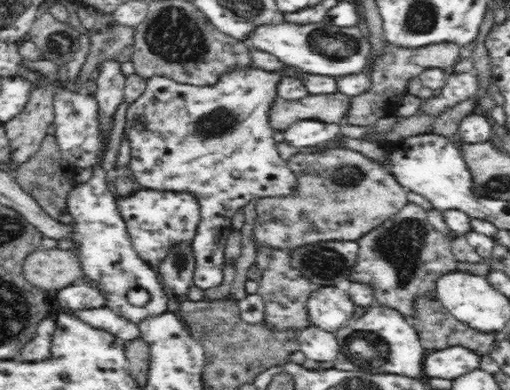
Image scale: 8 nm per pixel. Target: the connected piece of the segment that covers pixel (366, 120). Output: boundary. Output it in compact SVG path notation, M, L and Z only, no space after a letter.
M385 43L383 55L375 56L370 59L370 71L368 76L372 81L372 88L359 94L350 96L351 105L347 124L355 126L372 126L385 115L396 115L399 107L399 99L403 99L407 93L407 81L422 73L430 67L439 67L449 76L454 72L454 65L460 61L459 44L457 43L436 43L430 46L423 46L418 49L407 49Z

